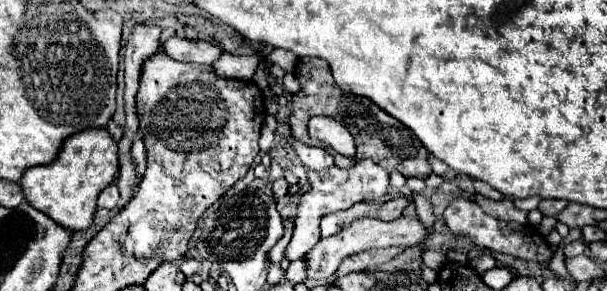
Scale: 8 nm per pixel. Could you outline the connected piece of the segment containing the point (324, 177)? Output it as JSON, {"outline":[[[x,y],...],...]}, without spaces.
{"outline":[[[358,162],[352,170],[340,170],[332,166],[326,172],[308,172],[308,178],[310,178],[312,188],[310,192],[302,194],[300,204],[298,204],[298,218],[296,218],[296,226],[292,232],[292,240],[284,252],[284,258],[288,262],[302,258],[304,254],[308,254],[308,250],[312,250],[312,246],[316,246],[320,238],[320,218],[324,214],[348,208],[348,198],[352,206],[358,200],[380,200],[388,192],[388,172],[376,162]]]}

